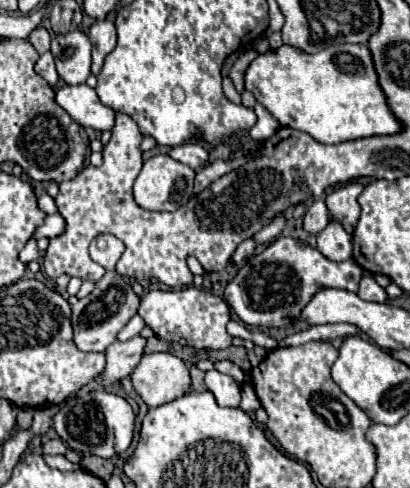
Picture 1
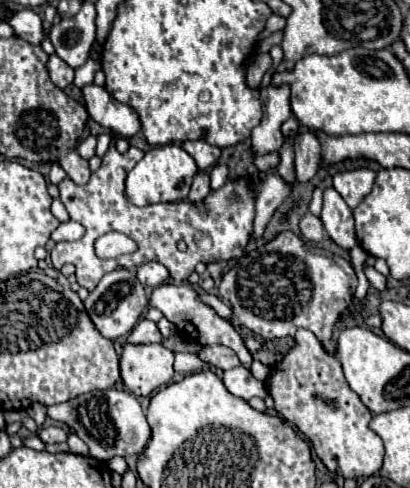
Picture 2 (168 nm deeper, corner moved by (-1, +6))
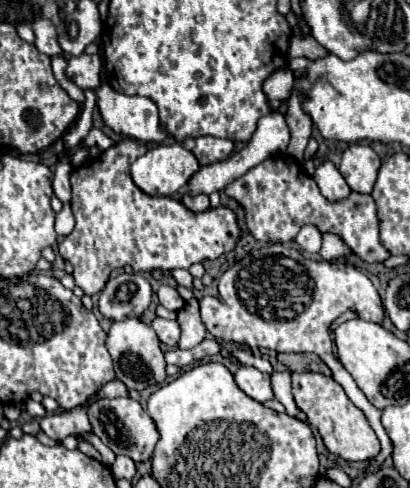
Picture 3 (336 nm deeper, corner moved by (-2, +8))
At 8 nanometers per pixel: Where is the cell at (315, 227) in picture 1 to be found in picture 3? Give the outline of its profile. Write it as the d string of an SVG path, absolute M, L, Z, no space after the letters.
M308 224L298 232L298 236L294 240L300 246L300 250L304 250L304 252L318 252L320 244L322 244L322 234L312 224Z

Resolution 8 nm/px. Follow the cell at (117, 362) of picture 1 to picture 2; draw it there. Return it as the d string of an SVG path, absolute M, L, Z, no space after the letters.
M141 318L137 322L137 326L129 332L127 336L127 344L151 344L151 342L161 342L161 332L157 328L155 322Z

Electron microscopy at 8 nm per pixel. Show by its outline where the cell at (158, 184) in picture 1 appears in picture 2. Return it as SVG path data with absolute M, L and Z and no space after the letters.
M165 144L151 148L141 162L127 174L125 180L125 196L135 206L147 206L155 202L177 202L187 200L191 180L197 174L195 160L177 144Z

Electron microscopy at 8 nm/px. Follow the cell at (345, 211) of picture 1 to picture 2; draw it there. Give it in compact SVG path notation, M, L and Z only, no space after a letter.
M359 168L351 172L339 172L333 176L333 188L341 194L347 206L353 210L369 192L375 180L375 172L369 168Z

